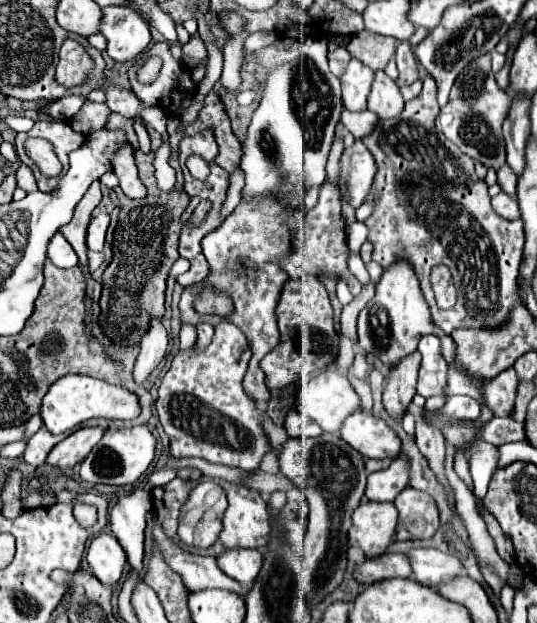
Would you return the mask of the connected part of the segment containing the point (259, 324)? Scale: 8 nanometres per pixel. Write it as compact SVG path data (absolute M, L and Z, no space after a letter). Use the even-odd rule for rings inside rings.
M261 198L257 202L247 202L241 200L241 204L235 208L235 212L225 218L225 222L219 228L210 232L203 238L203 254L207 256L211 272L205 282L195 284L181 294L179 310L181 310L181 320L189 324L199 324L199 322L209 322L209 324L219 324L221 316L217 314L197 314L193 308L195 296L199 296L205 288L215 288L217 292L229 296L235 304L235 310L225 316L225 320L233 322L235 326L241 326L243 334L247 336L253 356L249 362L249 370L243 378L243 388L249 398L255 402L267 402L269 400L269 390L265 386L263 370L259 368L259 360L271 352L279 344L279 330L275 322L275 306L281 294L281 288L285 280L289 278L279 266L277 258L283 256L289 246L291 246L291 234L295 230L293 218L291 218L293 208L283 208L271 198ZM211 242L213 242L213 254L211 254Z

